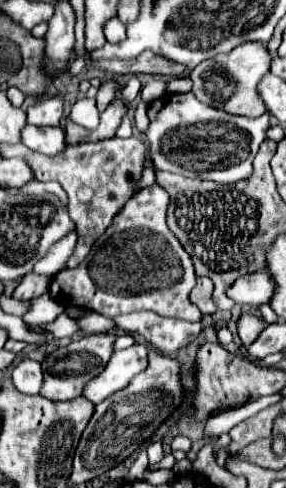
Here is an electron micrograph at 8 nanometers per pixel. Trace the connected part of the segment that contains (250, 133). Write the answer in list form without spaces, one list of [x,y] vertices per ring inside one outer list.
[[[193,93],[167,95],[169,97],[159,97],[149,105],[151,123],[145,135],[155,171],[171,171],[217,183],[233,183],[251,175],[251,163],[269,127],[269,113],[257,119],[237,117],[199,103]]]

